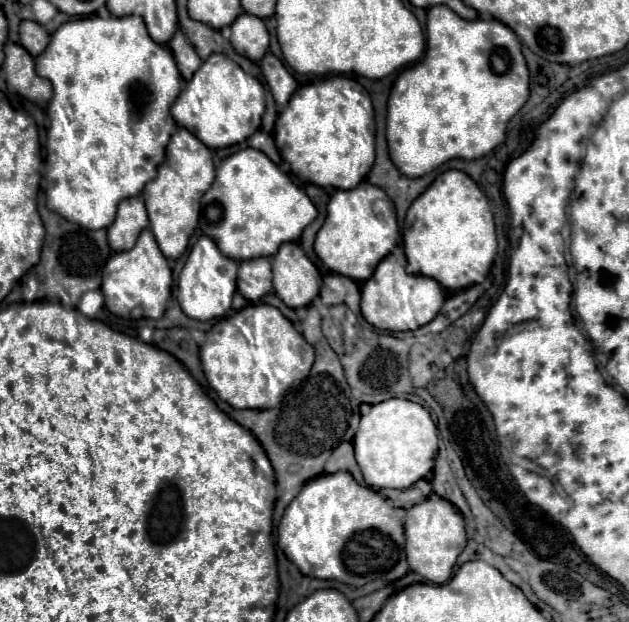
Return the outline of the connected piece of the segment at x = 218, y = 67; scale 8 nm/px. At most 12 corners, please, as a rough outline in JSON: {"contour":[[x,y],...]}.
{"contour":[[210,55],[170,115],[206,147],[260,129],[262,83]]}

